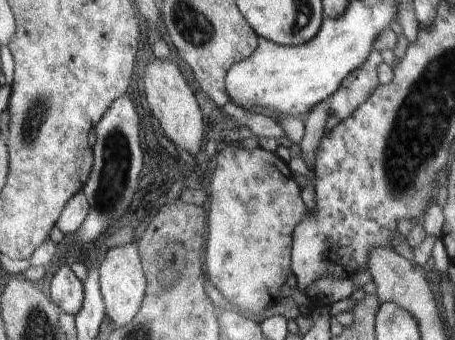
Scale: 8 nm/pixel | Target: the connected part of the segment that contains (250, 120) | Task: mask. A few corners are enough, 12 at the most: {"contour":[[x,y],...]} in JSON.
{"contour":[[238,106],[224,110],[257,138],[280,140],[286,130],[274,115]]}

